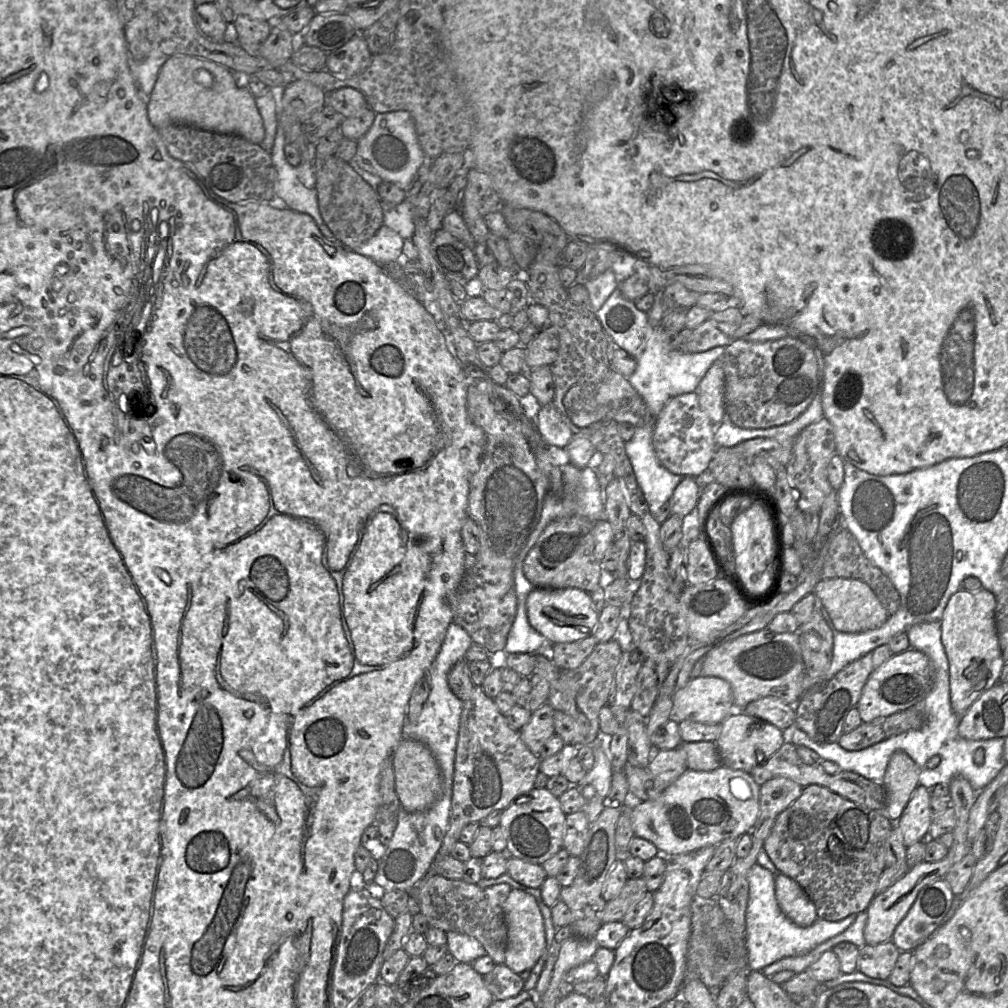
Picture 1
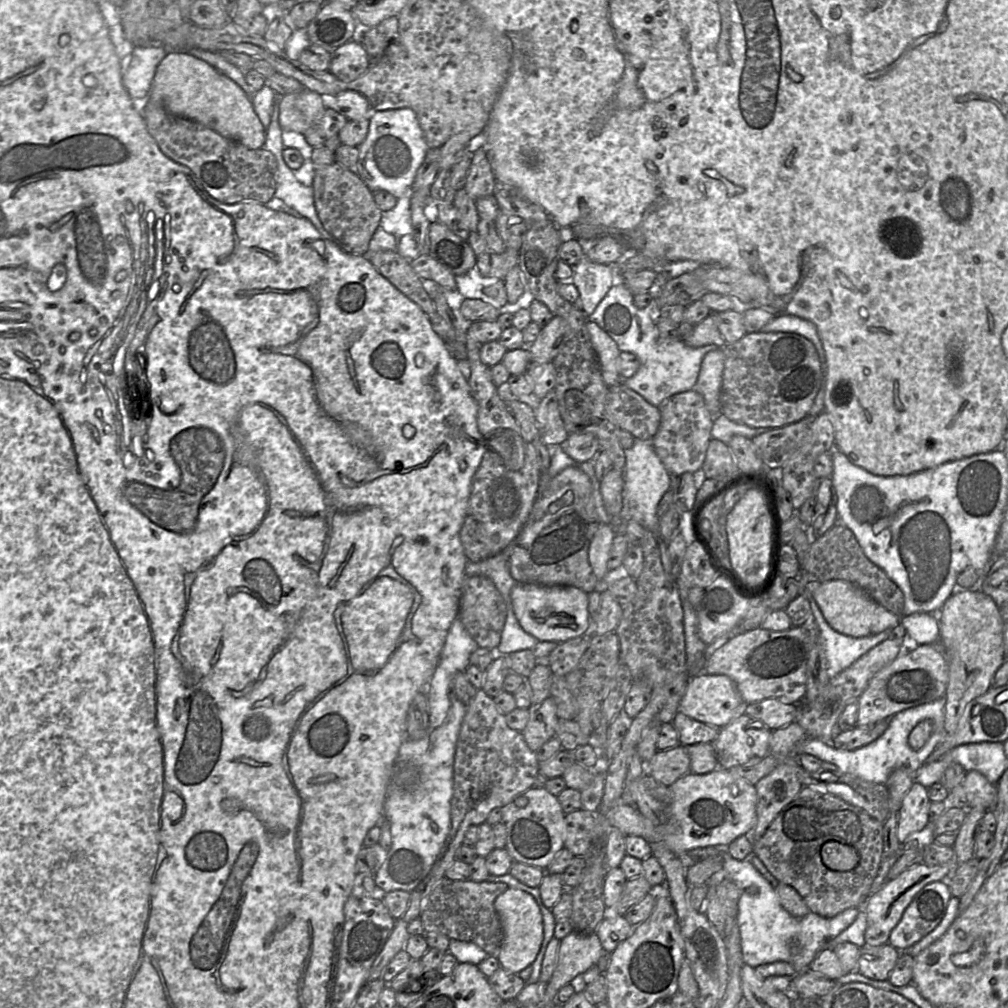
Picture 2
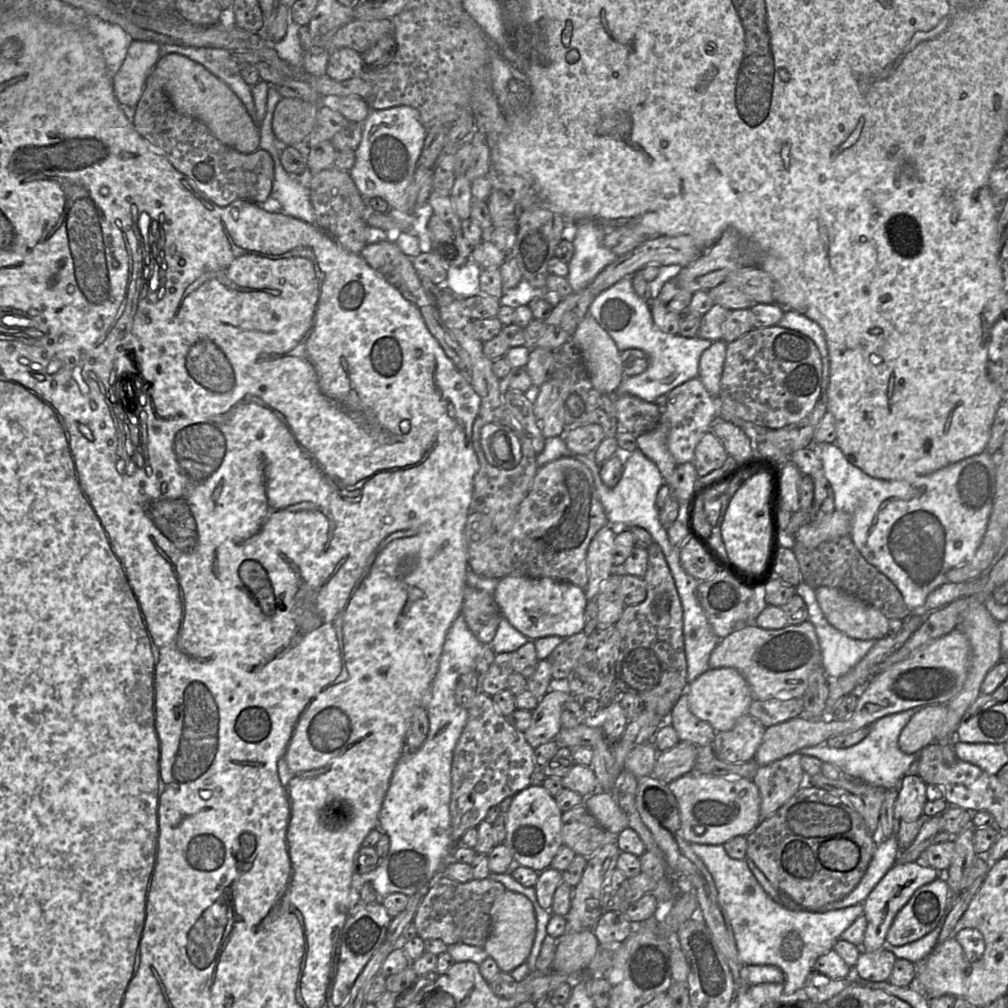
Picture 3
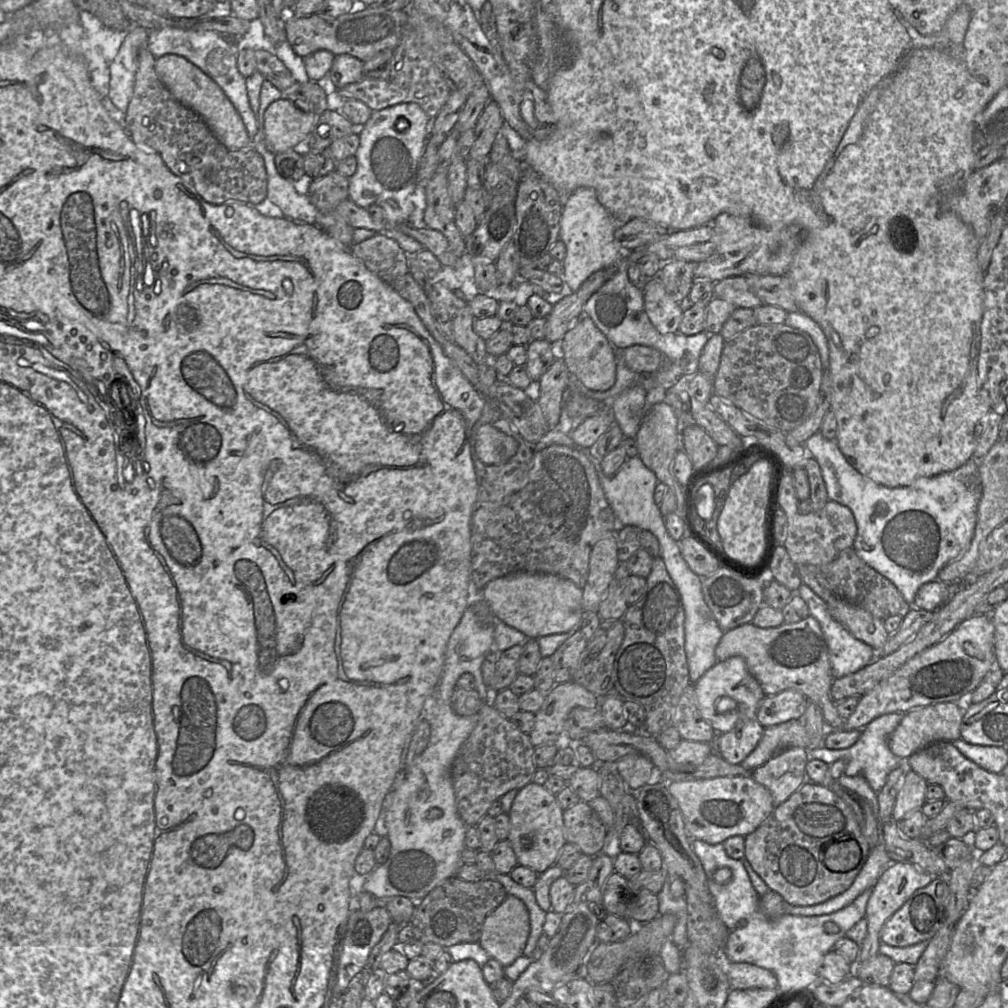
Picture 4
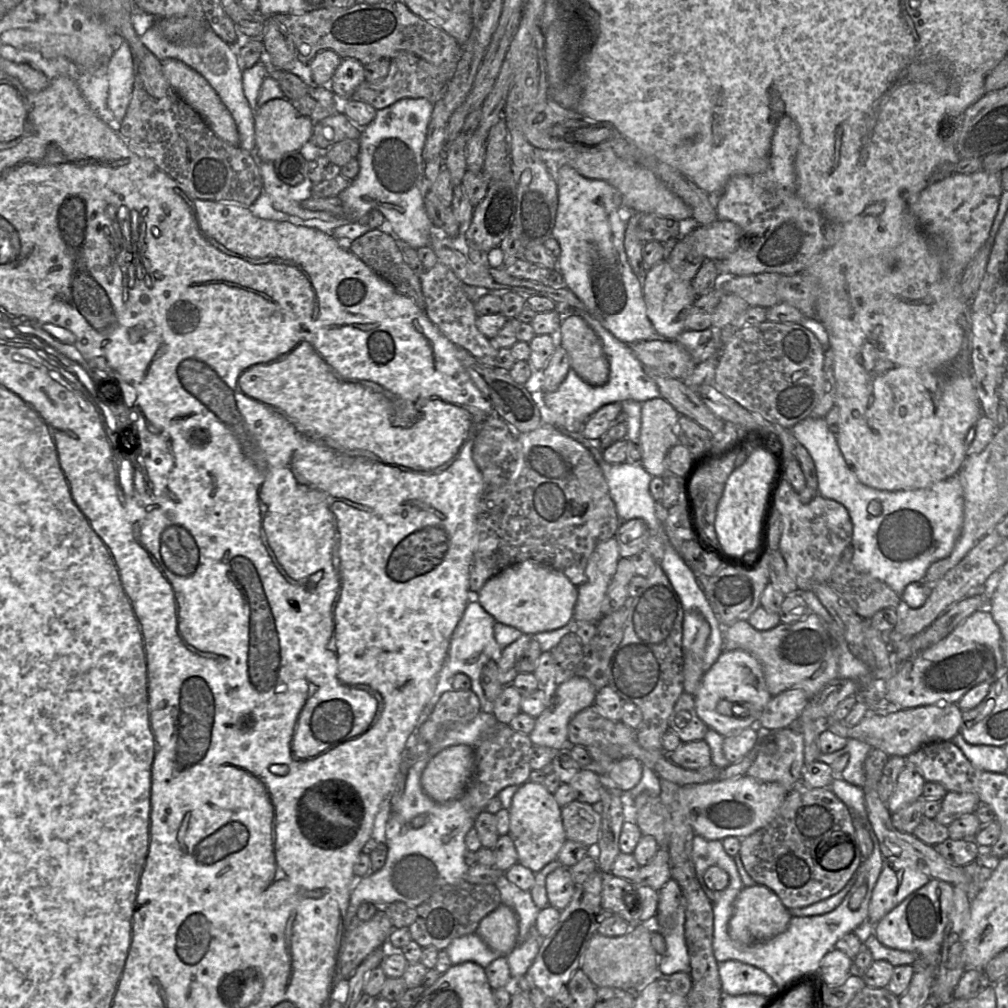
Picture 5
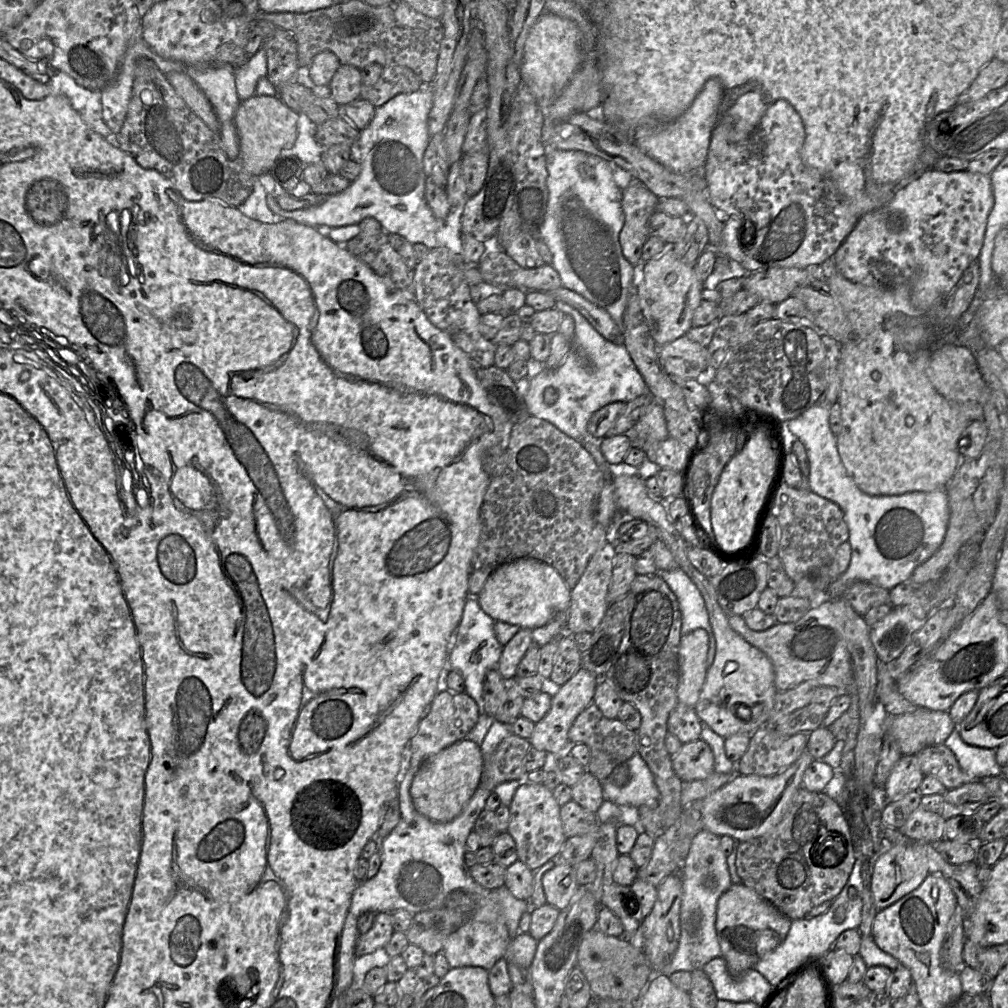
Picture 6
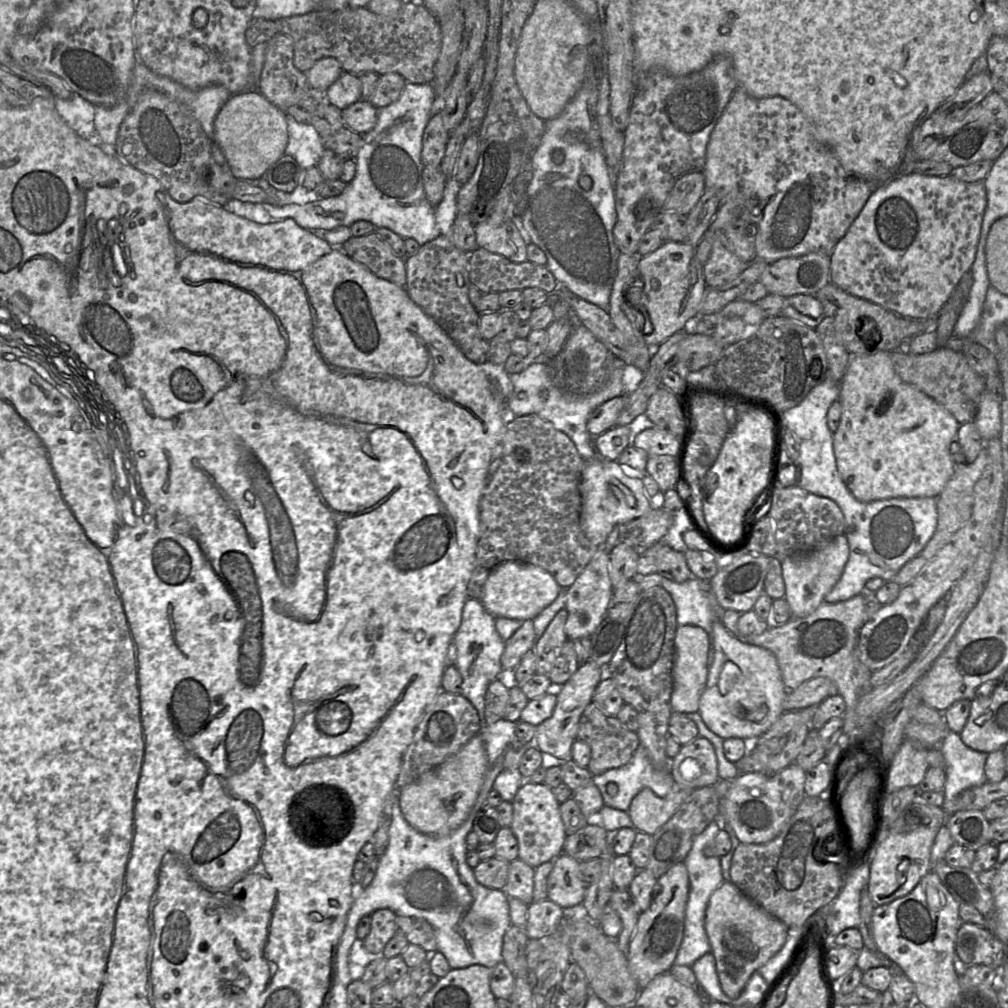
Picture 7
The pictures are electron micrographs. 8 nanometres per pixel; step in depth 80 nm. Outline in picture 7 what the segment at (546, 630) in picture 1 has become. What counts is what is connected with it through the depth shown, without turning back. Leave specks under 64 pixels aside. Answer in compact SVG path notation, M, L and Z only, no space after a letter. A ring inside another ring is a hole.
M505 561L490 572L480 601L495 617L533 620L556 599L560 590L554 577L543 568L524 562Z

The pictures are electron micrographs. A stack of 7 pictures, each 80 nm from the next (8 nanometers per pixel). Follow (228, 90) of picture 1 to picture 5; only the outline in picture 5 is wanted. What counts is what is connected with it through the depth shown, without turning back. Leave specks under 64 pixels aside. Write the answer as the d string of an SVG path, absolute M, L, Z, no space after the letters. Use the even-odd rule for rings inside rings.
M169 58L161 62L164 75L175 92L206 122L213 133L232 146L239 146L235 120L207 80L184 62Z

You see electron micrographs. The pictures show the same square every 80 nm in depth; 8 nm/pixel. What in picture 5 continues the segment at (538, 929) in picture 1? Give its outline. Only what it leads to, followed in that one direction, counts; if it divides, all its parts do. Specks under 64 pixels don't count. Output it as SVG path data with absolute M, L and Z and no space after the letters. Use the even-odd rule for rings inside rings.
M500 904L479 922L477 935L491 949L506 956L517 945L518 921L514 911Z

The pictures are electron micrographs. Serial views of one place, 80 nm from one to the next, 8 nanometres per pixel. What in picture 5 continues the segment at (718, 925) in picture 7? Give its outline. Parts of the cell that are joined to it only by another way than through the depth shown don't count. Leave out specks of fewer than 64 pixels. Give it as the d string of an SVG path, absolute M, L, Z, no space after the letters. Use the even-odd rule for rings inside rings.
M756 884L744 886L733 903L733 913L728 923L728 934L732 940L743 945L752 945L769 940L784 932L791 914L780 898L766 886Z

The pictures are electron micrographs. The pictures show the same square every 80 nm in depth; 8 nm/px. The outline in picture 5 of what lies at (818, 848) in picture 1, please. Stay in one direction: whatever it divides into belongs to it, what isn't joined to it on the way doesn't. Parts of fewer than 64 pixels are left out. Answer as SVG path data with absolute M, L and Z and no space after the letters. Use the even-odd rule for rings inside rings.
M800 784L789 790L774 818L764 827L741 839L739 850L741 861L751 878L759 885L766 886L780 898L787 909L810 906L841 891L861 863L861 850L849 808L834 794L830 787L811 788ZM842 835L849 836L854 845L855 856L851 864L841 870L823 868L817 858L817 846L821 841Z

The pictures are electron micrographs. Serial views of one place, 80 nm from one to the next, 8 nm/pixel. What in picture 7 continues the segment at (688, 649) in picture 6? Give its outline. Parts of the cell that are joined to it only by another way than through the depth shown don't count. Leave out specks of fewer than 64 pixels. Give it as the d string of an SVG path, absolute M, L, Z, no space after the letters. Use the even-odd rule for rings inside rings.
M695 625L678 626L674 640L675 659L673 666L673 690L671 708L673 712L697 712L700 696L706 687L708 676L709 637L707 632Z

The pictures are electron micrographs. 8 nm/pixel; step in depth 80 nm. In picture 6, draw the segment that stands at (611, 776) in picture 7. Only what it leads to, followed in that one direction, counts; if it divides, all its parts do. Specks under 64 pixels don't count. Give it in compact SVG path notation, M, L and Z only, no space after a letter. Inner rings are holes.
M637 752L625 763L630 770L630 781L624 786L616 786L609 779L601 781L605 800L636 808L642 805L658 807L660 793L645 760Z

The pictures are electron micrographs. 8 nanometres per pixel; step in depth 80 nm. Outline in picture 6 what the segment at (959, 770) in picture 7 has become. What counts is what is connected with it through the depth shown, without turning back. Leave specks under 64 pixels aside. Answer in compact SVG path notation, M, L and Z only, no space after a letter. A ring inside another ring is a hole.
M958 728L949 735L944 745L952 750L961 769L973 781L979 781L983 777L1004 776L1004 768L996 761L996 749L965 743Z

